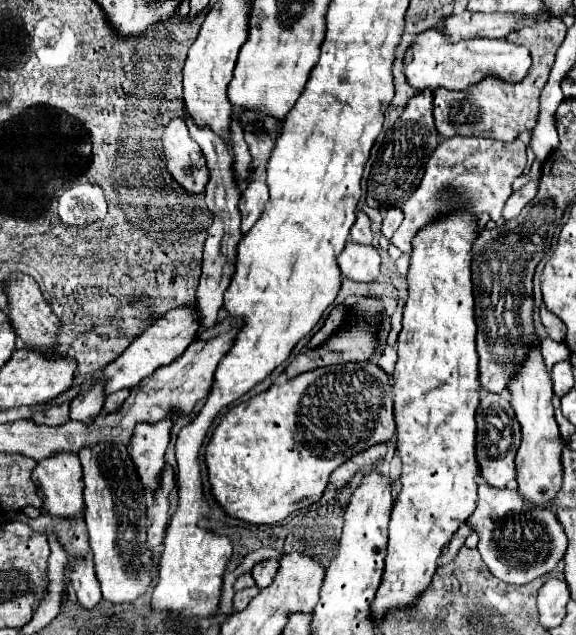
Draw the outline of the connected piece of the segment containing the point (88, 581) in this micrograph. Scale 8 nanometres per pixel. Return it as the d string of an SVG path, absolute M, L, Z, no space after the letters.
M85 558L85 562L69 562L71 564L71 568L73 568L73 572L71 572L71 584L73 584L73 588L75 588L75 594L77 594L77 598L79 598L79 606L83 608L83 610L95 610L97 608L97 604L101 602L101 590L99 590L99 586L97 586L97 578L95 578L95 574L93 574L93 560L91 558Z

